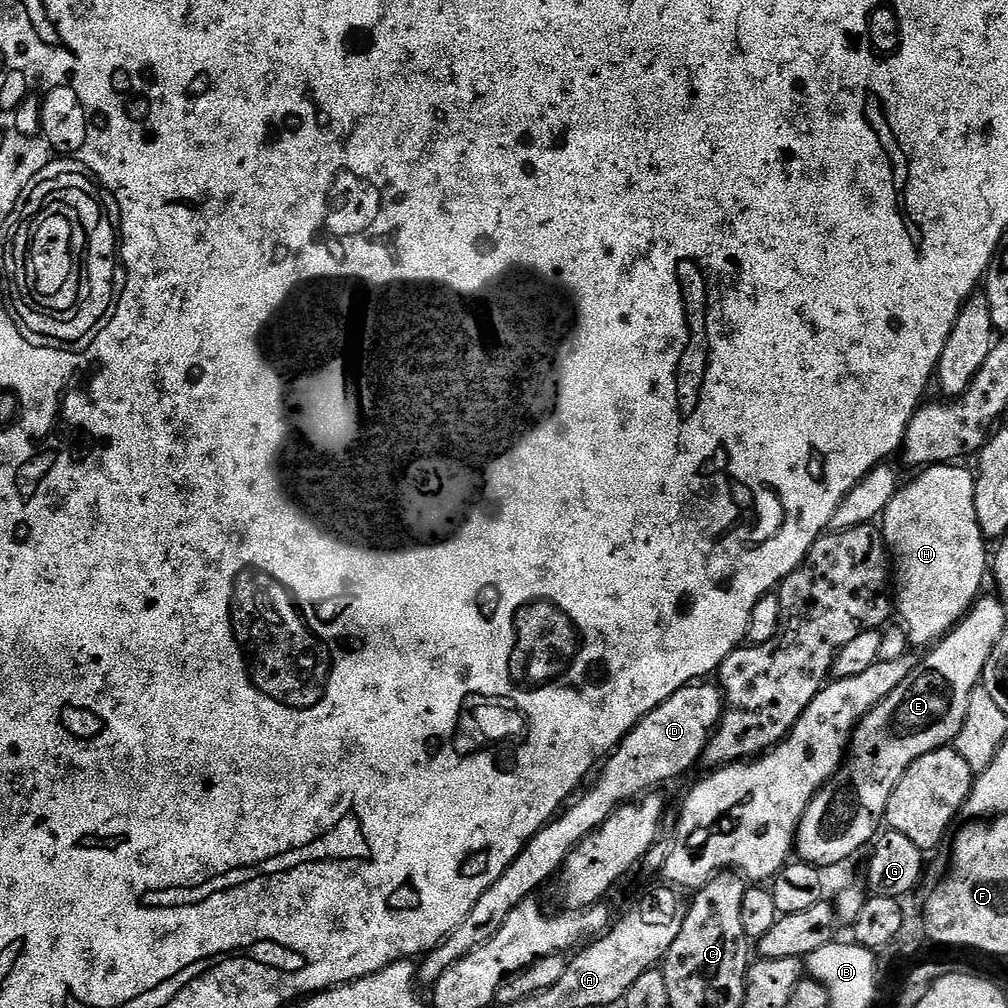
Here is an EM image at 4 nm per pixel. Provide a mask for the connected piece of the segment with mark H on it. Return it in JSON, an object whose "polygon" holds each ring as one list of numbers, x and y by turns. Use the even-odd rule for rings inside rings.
{"polygon":[[955,463,950,464,933,464,921,471,919,474,916,474,916,477,913,478,912,481,905,483,903,486,899,488,898,491,894,494,894,498,890,498,890,506,886,506,886,510,884,511,884,515,882,517,882,531,884,534,884,542,888,545,888,551,890,553,891,559,894,561,894,612,898,617,900,615,899,623,902,625,904,632,908,635,909,645,920,647,920,650,927,649,929,646,936,643,937,640,943,640,945,636,948,635,949,632,952,631,953,628,956,627,957,624,963,620,964,616,967,614,968,609,972,607,973,604,976,603,978,597,981,595,982,589,980,587,984,584,984,576,989,575,990,572,990,548,987,548,986,539,984,537,982,529,979,528,979,514,975,512,975,482,976,476,971,472,968,473,966,469,960,468,964,466,957,466]]}

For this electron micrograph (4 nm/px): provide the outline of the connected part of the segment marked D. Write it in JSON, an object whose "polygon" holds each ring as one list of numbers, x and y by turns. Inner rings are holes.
{"polygon":[[697,682,687,684,678,690,662,706,650,710,650,714,642,717,634,727,625,734,624,739,612,749,610,755,603,761,599,769,600,777,591,781,592,789,584,797,573,799,555,818,548,821,544,827,530,838,530,842,502,870,502,878,474,902,474,910,466,914,462,926,454,930,439,946,432,949,419,961,418,980,421,985,431,986,454,966,466,954,475,948,481,948,498,930,502,930,502,922,514,914,514,910,522,902,533,899,536,891,555,877,563,868,566,858,584,841,591,832,599,830,606,818,614,814,624,804,630,804,641,796,647,796,660,790,663,784,684,776,692,767,701,761,704,747,708,744,712,733,716,731,721,716,724,714,724,698,715,683]]}

